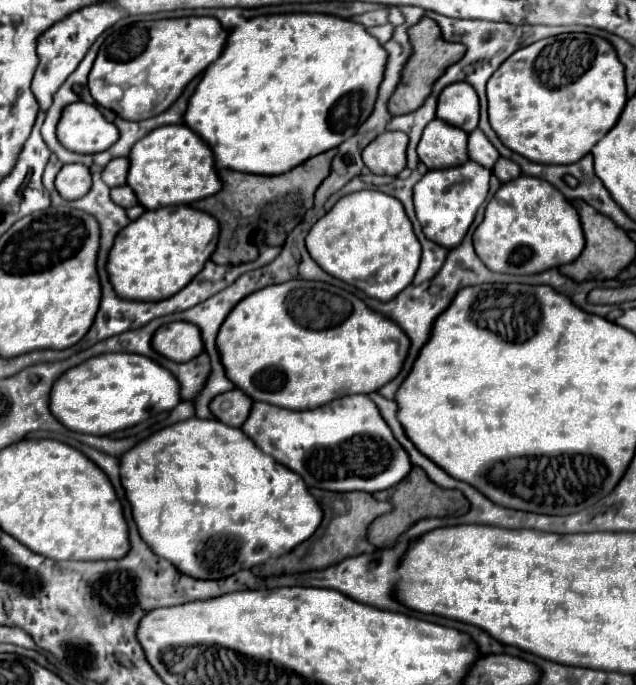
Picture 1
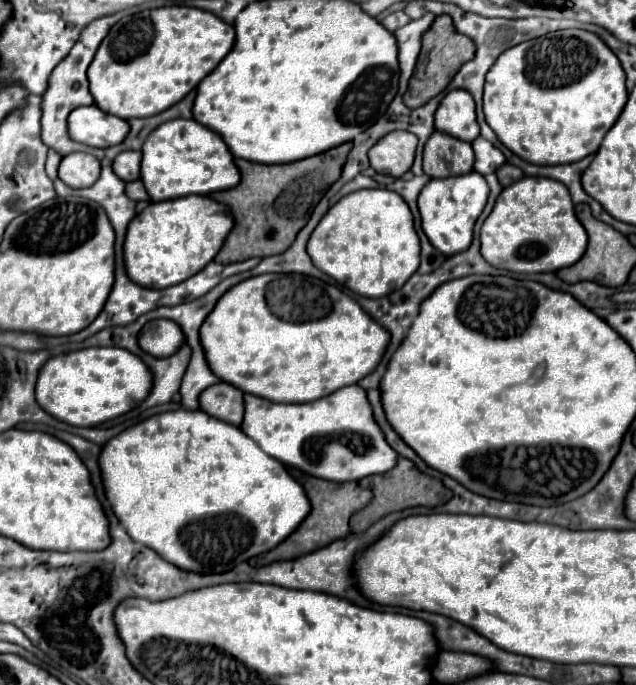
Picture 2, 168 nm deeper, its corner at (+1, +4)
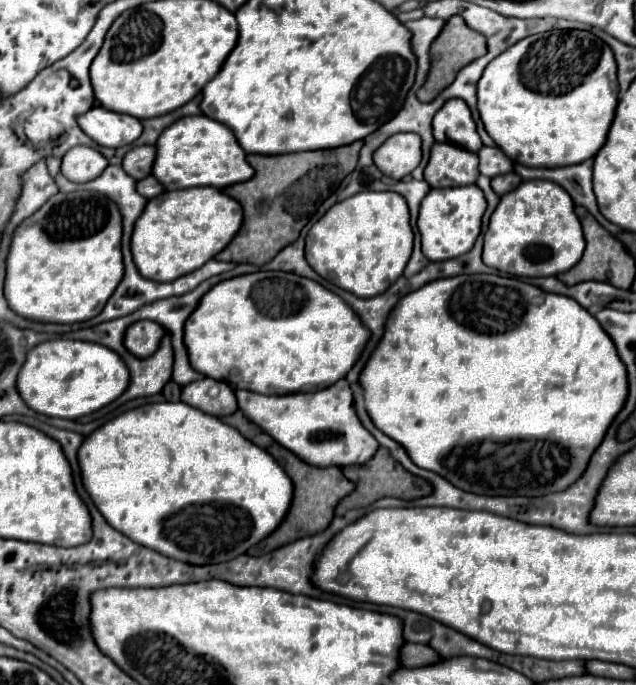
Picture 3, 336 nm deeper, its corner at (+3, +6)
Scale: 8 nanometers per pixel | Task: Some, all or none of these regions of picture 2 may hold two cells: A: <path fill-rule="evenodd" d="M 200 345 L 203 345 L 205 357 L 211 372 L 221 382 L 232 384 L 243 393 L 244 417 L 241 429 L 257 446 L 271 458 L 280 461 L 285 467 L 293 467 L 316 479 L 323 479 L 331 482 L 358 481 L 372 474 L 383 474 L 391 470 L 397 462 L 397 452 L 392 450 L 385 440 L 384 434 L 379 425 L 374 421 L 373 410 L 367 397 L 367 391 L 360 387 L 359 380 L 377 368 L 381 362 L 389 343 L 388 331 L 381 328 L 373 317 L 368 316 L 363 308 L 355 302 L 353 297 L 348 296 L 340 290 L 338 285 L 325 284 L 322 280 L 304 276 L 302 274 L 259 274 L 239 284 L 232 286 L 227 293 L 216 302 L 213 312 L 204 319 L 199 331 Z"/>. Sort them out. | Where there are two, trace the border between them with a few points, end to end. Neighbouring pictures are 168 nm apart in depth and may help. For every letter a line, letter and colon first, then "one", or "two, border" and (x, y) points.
A: two, border (358, 383), (341, 387), (328, 395), (303, 403), (276, 402), (252, 393), (243, 393)

